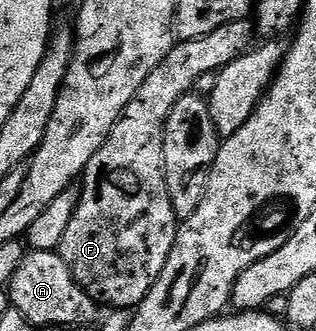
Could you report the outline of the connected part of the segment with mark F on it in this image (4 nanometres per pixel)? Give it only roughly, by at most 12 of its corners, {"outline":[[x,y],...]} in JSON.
{"outline":[[245,20],[178,41],[80,178],[57,252],[133,310],[180,224],[168,115],[251,48]]}

